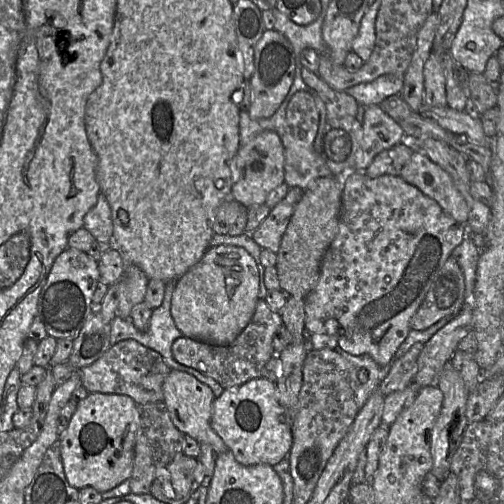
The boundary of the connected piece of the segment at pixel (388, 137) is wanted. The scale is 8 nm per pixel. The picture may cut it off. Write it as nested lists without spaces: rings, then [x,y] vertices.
[[[378,105],[364,108],[363,138],[353,169],[363,171],[382,151],[406,140],[402,128]]]

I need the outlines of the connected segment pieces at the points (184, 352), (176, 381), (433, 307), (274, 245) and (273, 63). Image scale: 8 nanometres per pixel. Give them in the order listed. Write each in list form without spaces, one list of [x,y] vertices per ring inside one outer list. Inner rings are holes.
[[[259,299],[250,323],[232,343],[213,346],[183,336],[173,342],[172,354],[177,362],[214,379],[224,389],[239,387],[252,379],[262,378],[263,368],[274,356],[274,334],[282,325],[281,314],[271,311],[265,299]]]
[[[172,369],[163,383],[162,390],[163,402],[173,424],[180,432],[195,439],[199,444],[210,445],[216,455],[229,451],[211,426],[213,403],[216,399],[211,388],[186,372]]]
[[[451,256],[436,277],[410,320],[413,330],[425,330],[447,316],[456,316],[464,305],[465,284],[463,272]]]
[[[290,188],[285,198],[271,209],[267,218],[251,234],[251,238],[262,248],[277,254],[282,237],[291,217],[302,199],[304,190]]]
[[[266,30],[254,48],[254,70],[249,80],[251,103],[248,114],[251,119],[267,119],[274,115],[286,98],[294,80],[296,56],[287,38],[273,30]]]

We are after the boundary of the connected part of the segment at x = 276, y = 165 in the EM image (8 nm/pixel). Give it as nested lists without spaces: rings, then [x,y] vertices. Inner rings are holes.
[[[262,131],[241,146],[235,157],[235,183],[230,198],[245,207],[265,204],[270,192],[284,183],[284,146],[273,131]]]

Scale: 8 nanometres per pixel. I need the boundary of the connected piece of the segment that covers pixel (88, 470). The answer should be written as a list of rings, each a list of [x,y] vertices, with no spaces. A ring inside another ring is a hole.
[[[89,393],[79,401],[67,429],[59,435],[64,474],[70,486],[109,491],[132,475],[139,414],[134,400],[122,394]]]

